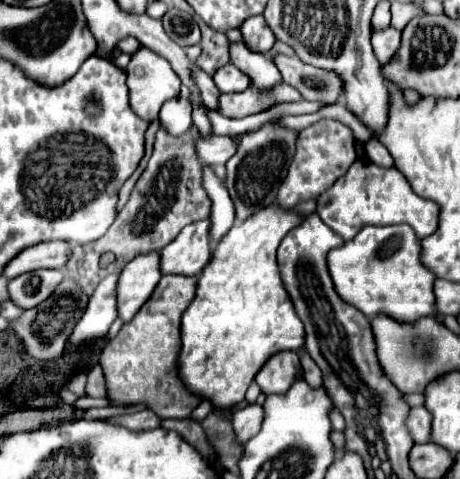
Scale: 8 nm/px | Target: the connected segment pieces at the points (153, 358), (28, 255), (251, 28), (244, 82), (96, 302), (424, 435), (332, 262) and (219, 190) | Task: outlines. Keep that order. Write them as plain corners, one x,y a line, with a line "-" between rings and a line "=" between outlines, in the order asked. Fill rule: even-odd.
164,275
154,295
142,305
130,323
104,347
100,365
108,381
108,399
112,405
146,403
162,419
188,419
202,399
190,393
178,379
180,319
182,311
194,299
196,277
=
46,241
24,249
4,269
6,279
14,279
22,273
36,269
62,269
70,259
72,245
66,241
=
254,15
254,17
246,19
246,23
242,23
242,27
240,27
240,33
250,51
268,53
274,45
274,35
262,15
=
228,63
216,71
214,83
222,93
244,91
250,87
250,79
246,79
246,75
242,71
238,71
238,67
234,67
232,63
=
112,273
108,275
94,291
94,295
90,297
88,309
82,315
82,319
78,321
70,343
72,345
80,345
98,337
104,337
110,329
110,325
114,323
114,319
118,317
118,305
116,305
116,287
118,287
118,275
120,273
=
424,407
410,409
408,429
414,435
416,443
428,443
430,441
430,413
=
366,225
354,239
328,253
328,271
340,299
354,305
368,319
390,315
398,323
416,323
422,317
442,321
432,293
436,275
420,261
420,253
420,241
410,225
=
210,167
204,169
204,187
212,199
210,241
212,245
216,245
234,225
234,203

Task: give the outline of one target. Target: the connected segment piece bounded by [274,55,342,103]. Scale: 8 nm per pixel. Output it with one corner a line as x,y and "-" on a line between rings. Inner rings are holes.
276,55
274,63
284,83
296,87
304,99
334,103
342,95
342,81
330,71
304,65
298,57
286,55

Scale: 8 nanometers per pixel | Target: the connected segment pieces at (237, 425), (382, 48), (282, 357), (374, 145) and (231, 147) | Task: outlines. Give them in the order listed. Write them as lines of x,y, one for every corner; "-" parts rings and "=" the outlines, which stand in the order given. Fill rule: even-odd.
246,405
244,409
236,411
232,415
232,423
234,423
234,431
236,431
236,439
240,443
246,443
250,437
254,437
260,431
262,425
262,407
260,405
=
388,25
386,29
372,31
372,47
374,47
374,53
382,67
396,55
398,45
400,45
400,35
402,33
398,29
394,29
392,25
=
294,351
272,355
256,375
256,383
264,395
286,393
288,387
302,375
300,359
=
372,137
368,143
364,144
364,149
367,159
372,161
372,163
376,165
384,165
384,167
392,167
392,165
394,165
390,153
386,151
386,147
384,147
378,139
=
214,135
210,139
198,139
198,155
206,165
224,165
236,149
238,143
232,137

